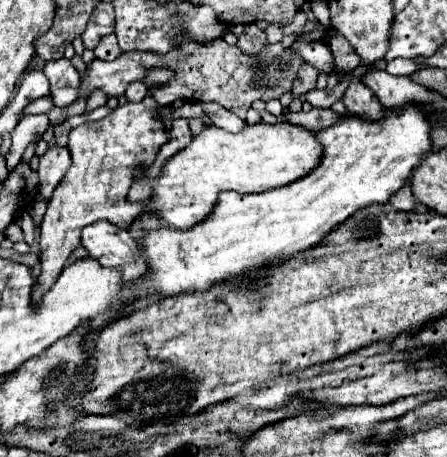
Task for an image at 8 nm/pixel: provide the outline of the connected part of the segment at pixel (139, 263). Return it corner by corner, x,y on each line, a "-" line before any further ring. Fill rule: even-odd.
102,220
84,228
82,246
92,258
100,260
100,264
120,266
124,270
124,280
136,280
136,276
144,272
144,260
140,260
138,242
114,224

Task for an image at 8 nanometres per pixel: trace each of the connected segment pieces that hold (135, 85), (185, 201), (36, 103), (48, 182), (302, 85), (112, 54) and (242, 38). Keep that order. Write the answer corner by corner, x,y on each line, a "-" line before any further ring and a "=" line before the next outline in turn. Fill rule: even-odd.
132,82
128,88
126,88
126,98
128,100
132,100
132,102
138,102
138,100
142,100
142,96
146,94
146,84
142,84
142,82
=
260,122
246,126
238,134
230,134
204,126
204,130
186,148
166,160
160,176
150,178
144,170
136,172
134,182
146,180
152,186
150,206
158,218
166,218
168,226
192,228
192,224
212,212
212,204
216,204
222,190
248,194
278,188
308,174
316,168
316,160
320,160
320,144
316,144
312,132
306,128
284,126
282,122
=
42,96
42,98
32,100
32,102
22,110
22,114
20,114
20,116
32,114
32,112
42,114
42,112
48,112
48,110
52,110
52,108
54,108
54,100
52,100
52,96
=
50,146
44,156
40,156
40,166
38,166
38,176
40,176
40,194
50,200
54,188
62,180
62,176
70,168
70,152
64,146
=
302,64
302,66
300,66
300,72
298,72
296,80
294,80
292,92
294,92
296,96
300,96
300,94
312,90
312,88
316,86
316,78
318,78
318,70
316,70
312,64
=
114,34
104,36
104,38
100,40
100,44
94,48
94,56
100,58
100,60
114,60
120,52
122,52
122,50
120,50
=
246,24
246,30
244,34
238,36
238,48
244,52
244,54
250,54
250,56
256,56
262,48
264,48
264,30
260,30
256,24

